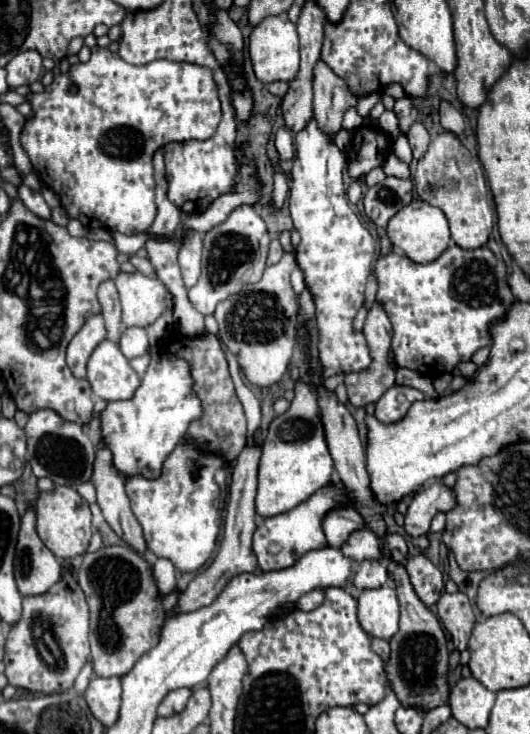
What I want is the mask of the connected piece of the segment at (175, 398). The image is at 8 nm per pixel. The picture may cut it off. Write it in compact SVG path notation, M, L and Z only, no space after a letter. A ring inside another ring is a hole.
M153 350L151 364L143 376L141 386L133 398L123 402L109 402L99 414L101 438L113 452L113 466L125 478L149 476L149 480L161 474L161 464L169 452L183 440L189 422L201 416L201 402L191 390L193 378L189 364L175 356Z

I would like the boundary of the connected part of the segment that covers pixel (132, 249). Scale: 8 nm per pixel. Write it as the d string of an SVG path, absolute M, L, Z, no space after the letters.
M113 234L113 238L115 238L117 250L123 252L123 254L135 254L139 248L143 248L143 244L147 240L145 234L129 234L129 236Z

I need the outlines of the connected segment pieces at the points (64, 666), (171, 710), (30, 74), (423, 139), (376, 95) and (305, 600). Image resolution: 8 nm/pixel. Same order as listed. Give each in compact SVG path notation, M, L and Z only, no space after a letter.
M65 568L61 580L45 594L41 596L29 596L23 598L23 614L17 626L11 628L5 644L5 676L9 684L15 688L27 688L37 694L55 694L65 692L73 686L77 674L85 666L85 662L91 662L91 642L89 642L89 630L91 630L91 612L87 608L85 596L77 584L77 572L75 568Z
M179 688L179 690L173 690L165 696L165 700L159 704L159 710L157 710L157 716L173 716L177 712L183 712L187 700L191 696L191 690L189 688Z
M35 50L21 52L5 66L5 70L7 70L9 88L15 90L21 84L33 84L39 80L41 70L43 70L41 56Z
M415 122L409 130L407 130L407 140L411 144L411 150L413 150L413 158L421 158L429 146L429 132L425 130L425 126L421 122Z
M373 92L373 94L365 94L365 96L359 96L357 100L357 114L361 118L367 118L371 108L381 100L381 92Z
M313 588L313 592L307 592L305 596L301 596L297 600L297 608L309 612L313 608L319 608L323 604L323 600L325 600L325 592L321 588Z

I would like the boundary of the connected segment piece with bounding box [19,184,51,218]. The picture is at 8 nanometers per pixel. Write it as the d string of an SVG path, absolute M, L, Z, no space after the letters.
M19 186L19 200L33 212L33 214L37 214L39 218L51 218L51 210L49 210L49 206L45 204L45 200L43 200L43 196L39 194L39 192L35 192L35 190L29 190L27 186Z

